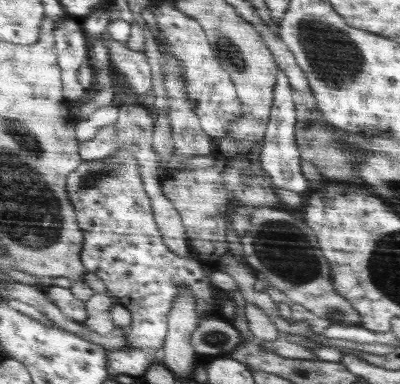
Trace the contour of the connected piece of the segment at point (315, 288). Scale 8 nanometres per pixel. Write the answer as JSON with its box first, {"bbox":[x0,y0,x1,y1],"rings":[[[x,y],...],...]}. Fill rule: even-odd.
{"bbox":[241,207,359,326],"rings":[[[254,207],[250,212],[250,229],[241,238],[244,259],[248,266],[252,267],[258,275],[268,279],[272,287],[283,291],[290,302],[296,302],[302,307],[316,314],[318,317],[326,318],[330,312],[339,311],[343,317],[340,321],[349,326],[356,326],[359,323],[359,313],[351,306],[343,295],[334,290],[334,280],[331,279],[332,269],[328,264],[327,257],[324,257],[323,250],[314,232],[296,212],[274,209],[270,207]]]}

